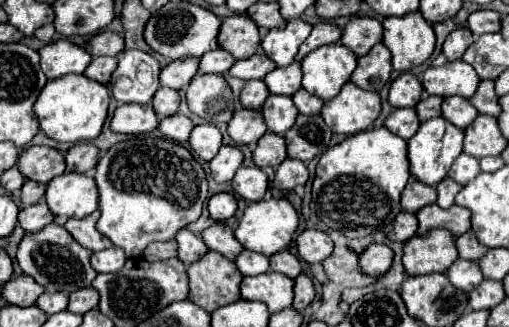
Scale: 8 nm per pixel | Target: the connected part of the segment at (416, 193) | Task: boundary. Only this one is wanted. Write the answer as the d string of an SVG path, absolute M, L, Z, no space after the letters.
M410 179L402 193L402 209L408 213L418 213L424 205L430 203L436 203L436 189L416 179Z

